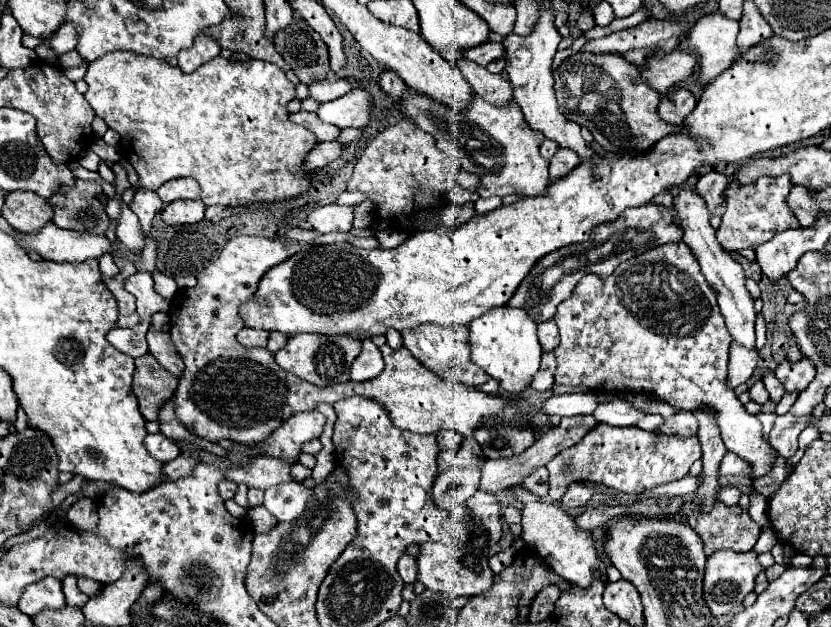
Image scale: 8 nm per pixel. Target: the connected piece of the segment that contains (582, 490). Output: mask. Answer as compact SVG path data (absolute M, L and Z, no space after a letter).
M575 482L575 484L571 484L571 486L567 488L567 492L561 496L561 506L563 506L565 510L583 508L591 496L593 496L593 490L591 490L589 486Z

